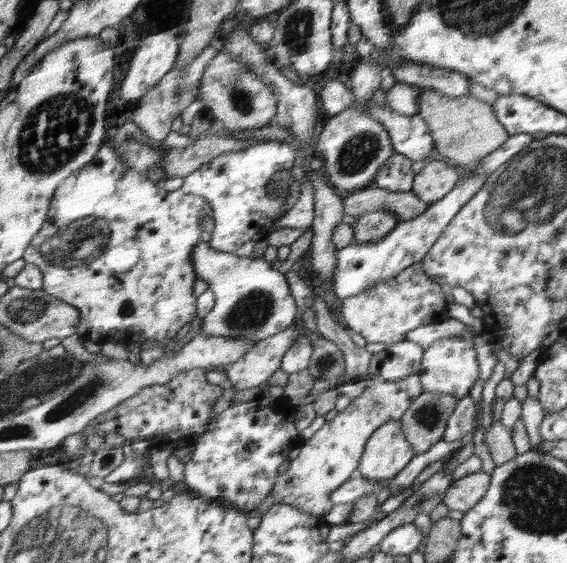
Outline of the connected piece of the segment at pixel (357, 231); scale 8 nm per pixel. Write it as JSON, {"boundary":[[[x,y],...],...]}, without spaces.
{"boundary":[[[372,210],[368,213],[364,212],[359,215],[359,218],[356,219],[356,225],[354,225],[354,233],[353,233],[353,242],[362,246],[363,244],[372,244],[376,242],[380,242],[380,239],[383,239],[386,235],[389,235],[390,231],[396,228],[398,223],[404,221],[400,221],[400,218],[394,214],[394,212],[390,212],[390,210]]]}

